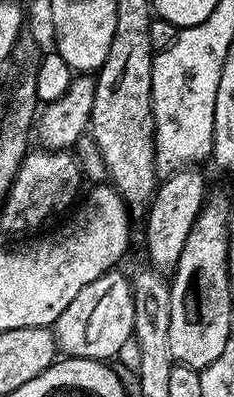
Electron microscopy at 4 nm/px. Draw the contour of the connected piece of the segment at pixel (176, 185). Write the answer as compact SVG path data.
M186 168L168 175L158 185L157 192L153 195L153 201L150 203L147 215L143 221L147 224L145 228L145 250L149 253L148 265L154 270L172 272L177 268L177 261L183 252L183 244L187 240L187 236L191 236L191 228L195 224L195 220L199 216L199 212L203 208L207 197L205 178L199 171L200 169L197 168Z

